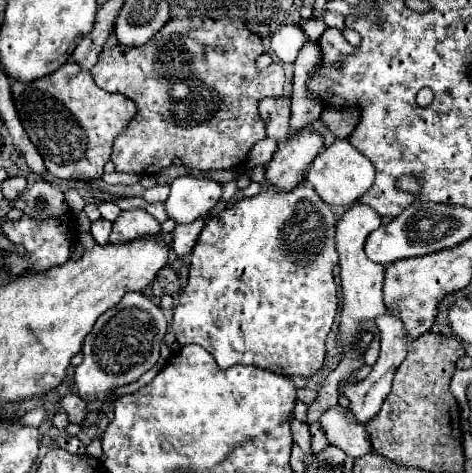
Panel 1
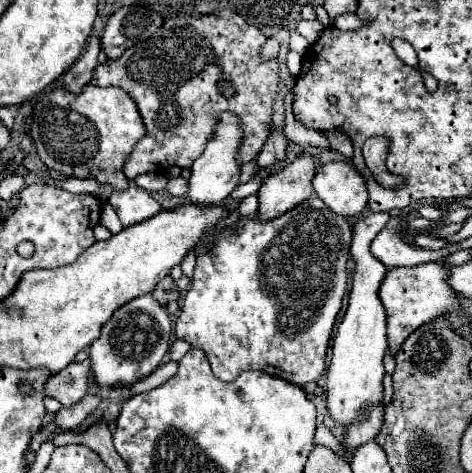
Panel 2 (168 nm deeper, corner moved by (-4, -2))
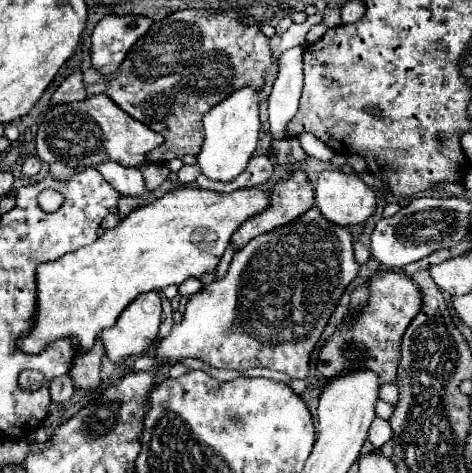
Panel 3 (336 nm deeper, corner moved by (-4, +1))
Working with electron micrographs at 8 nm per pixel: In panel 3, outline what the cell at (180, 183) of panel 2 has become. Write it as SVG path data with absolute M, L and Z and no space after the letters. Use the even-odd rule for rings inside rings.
M182 166L178 172L178 182L182 186L190 186L196 182L196 178L200 176L200 168L198 166Z

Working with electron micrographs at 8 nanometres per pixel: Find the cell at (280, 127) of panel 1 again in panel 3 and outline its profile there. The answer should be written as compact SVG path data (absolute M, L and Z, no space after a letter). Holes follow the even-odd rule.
M252 156L252 160L248 162L248 168L228 184L216 184L214 180L208 180L204 176L198 176L196 182L200 188L206 188L206 190L234 192L238 188L252 188L252 186L264 184L272 174L274 174L274 162L270 156Z

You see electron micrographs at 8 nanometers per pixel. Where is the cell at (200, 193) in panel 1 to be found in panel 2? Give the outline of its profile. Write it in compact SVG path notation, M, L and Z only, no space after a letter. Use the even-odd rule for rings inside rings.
M230 111L220 113L218 121L216 121L216 129L212 133L212 139L206 143L204 153L192 165L192 175L190 175L190 181L188 181L188 185L190 185L188 197L190 197L192 203L220 205L232 193L232 189L240 181L242 163L238 161L238 151L240 151L242 139L244 139L244 133L242 133L242 127L240 127L240 117L230 113Z

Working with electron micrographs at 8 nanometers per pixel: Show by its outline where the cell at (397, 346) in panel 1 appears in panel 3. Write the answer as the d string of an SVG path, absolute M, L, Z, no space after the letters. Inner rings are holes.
M374 418L369 430L368 440L372 443L375 449L380 449L388 440L392 438L392 430L390 430L390 424L382 418Z

